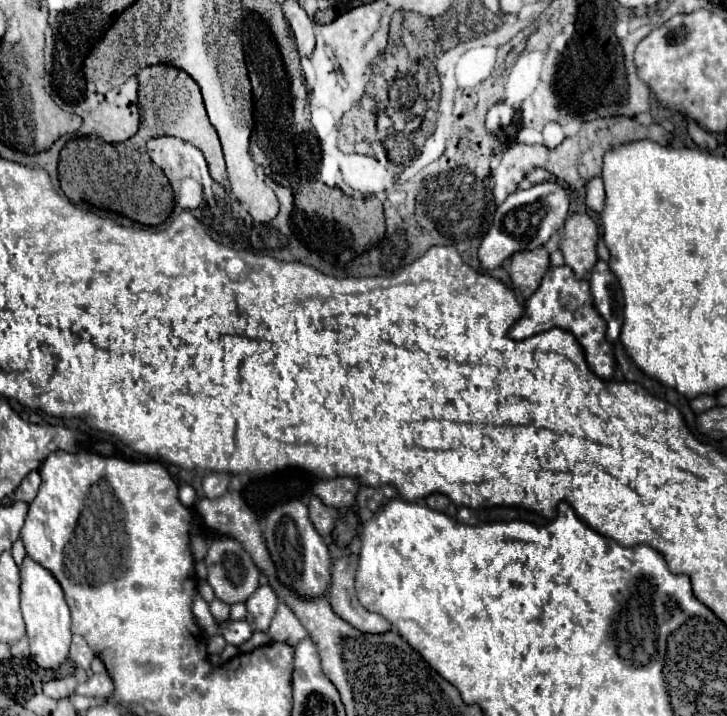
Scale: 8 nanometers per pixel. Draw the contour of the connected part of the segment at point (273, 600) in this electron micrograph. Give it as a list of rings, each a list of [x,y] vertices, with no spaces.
[[[270,584],[258,586],[256,592],[250,596],[250,600],[246,600],[246,608],[248,608],[246,622],[250,624],[250,628],[252,630],[268,630],[278,602],[280,602],[280,598]]]

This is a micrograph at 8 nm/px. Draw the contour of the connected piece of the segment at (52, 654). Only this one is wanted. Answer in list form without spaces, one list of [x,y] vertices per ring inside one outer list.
[[[28,556],[20,568],[20,574],[22,574],[22,598],[20,598],[22,602],[20,604],[22,604],[22,614],[26,622],[28,640],[30,640],[30,654],[40,668],[46,668],[46,670],[58,668],[60,664],[68,660],[68,648],[72,640],[70,610],[64,600],[62,588],[46,568],[36,564]]]

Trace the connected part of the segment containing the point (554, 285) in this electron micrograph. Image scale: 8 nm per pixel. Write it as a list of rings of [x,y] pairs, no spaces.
[[[570,266],[550,268],[546,272],[540,288],[526,302],[526,314],[512,326],[510,338],[524,340],[554,326],[564,328],[576,336],[576,340],[586,352],[586,362],[594,374],[598,374],[604,380],[612,378],[614,356],[612,356],[612,346],[606,340],[606,324],[602,324],[602,316],[594,312],[594,302],[590,300],[590,284],[586,280],[578,280]]]

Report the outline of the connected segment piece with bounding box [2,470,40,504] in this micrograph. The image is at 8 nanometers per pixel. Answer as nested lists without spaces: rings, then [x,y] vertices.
[[[34,470],[34,472],[30,472],[30,474],[22,480],[22,484],[16,488],[14,494],[10,494],[10,496],[6,496],[6,498],[2,500],[2,504],[8,504],[12,498],[20,498],[20,500],[32,502],[34,496],[36,496],[36,492],[38,492],[38,488],[40,488],[40,474],[38,474],[38,470]]]

